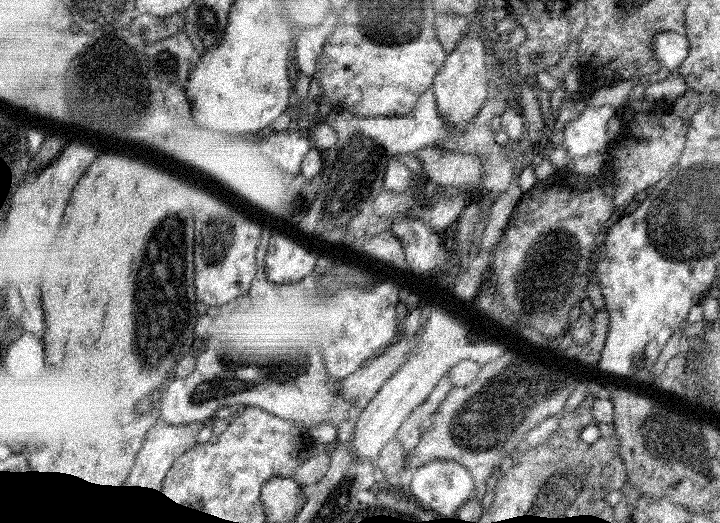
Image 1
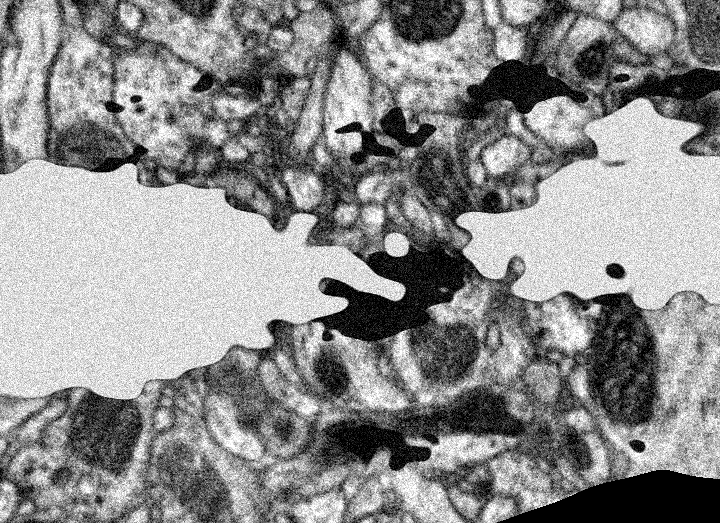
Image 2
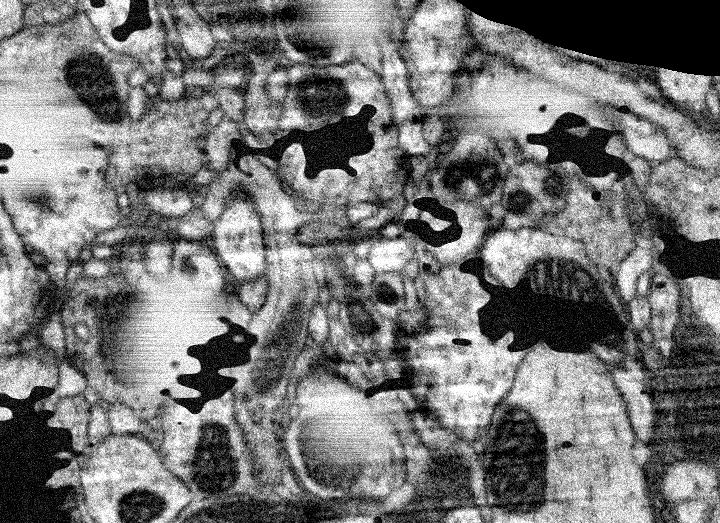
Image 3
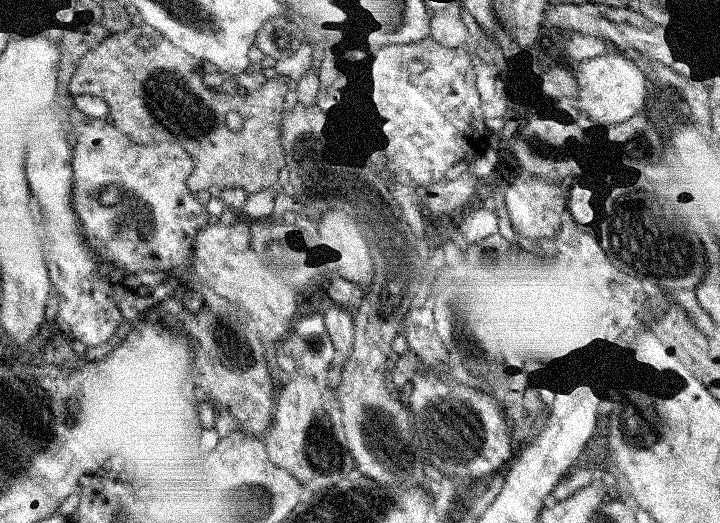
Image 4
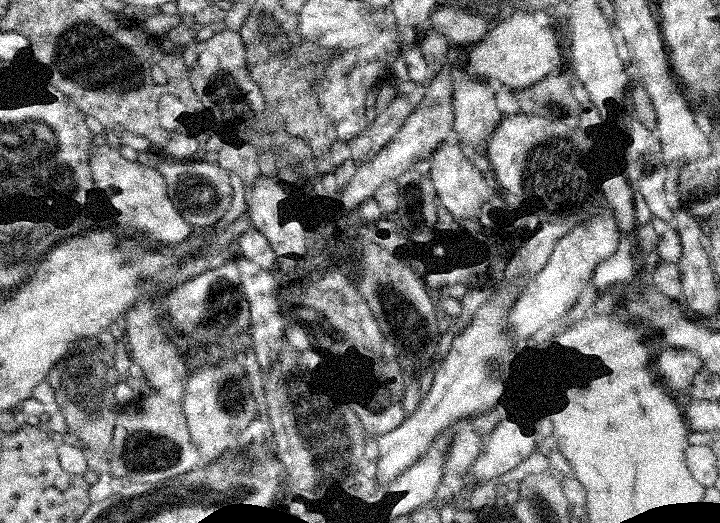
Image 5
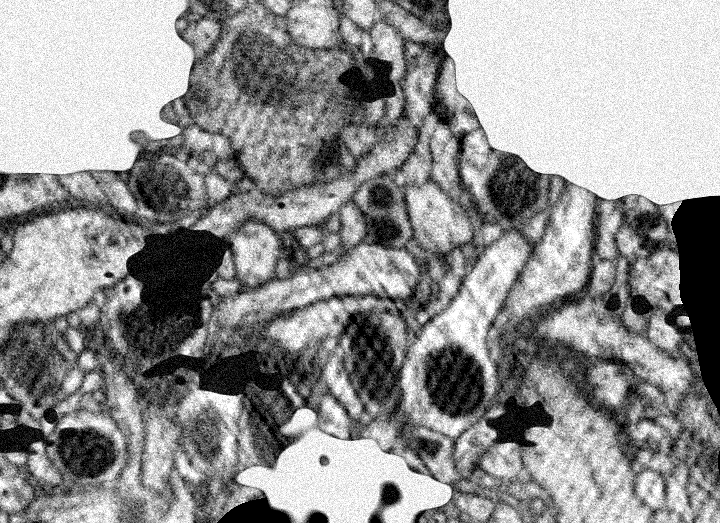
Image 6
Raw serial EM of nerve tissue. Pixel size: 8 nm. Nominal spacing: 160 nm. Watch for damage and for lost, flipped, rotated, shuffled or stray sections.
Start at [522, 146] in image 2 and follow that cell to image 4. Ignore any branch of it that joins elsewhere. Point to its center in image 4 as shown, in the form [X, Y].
[484, 223]

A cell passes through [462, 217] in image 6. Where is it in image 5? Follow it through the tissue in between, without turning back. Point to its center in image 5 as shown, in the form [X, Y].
[460, 186]

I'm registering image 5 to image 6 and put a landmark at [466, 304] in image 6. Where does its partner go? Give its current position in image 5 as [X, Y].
[505, 290]

